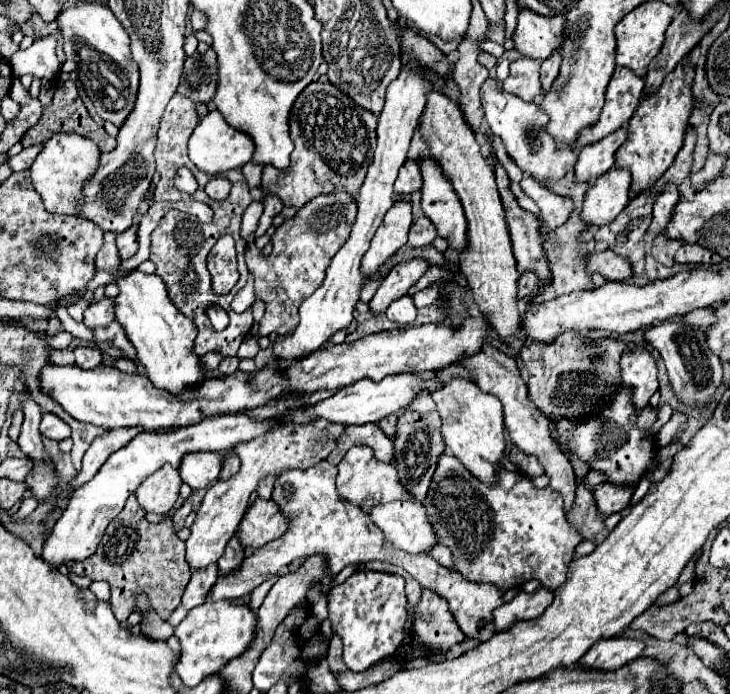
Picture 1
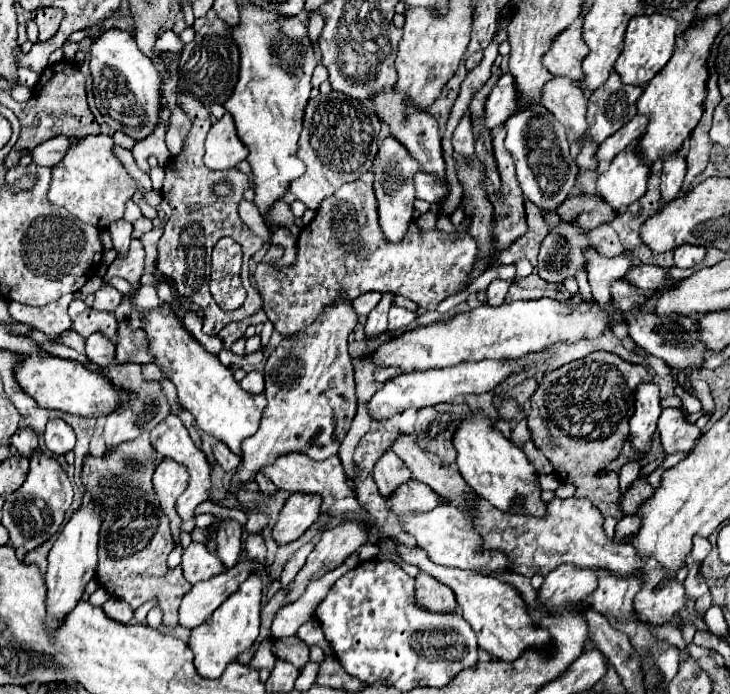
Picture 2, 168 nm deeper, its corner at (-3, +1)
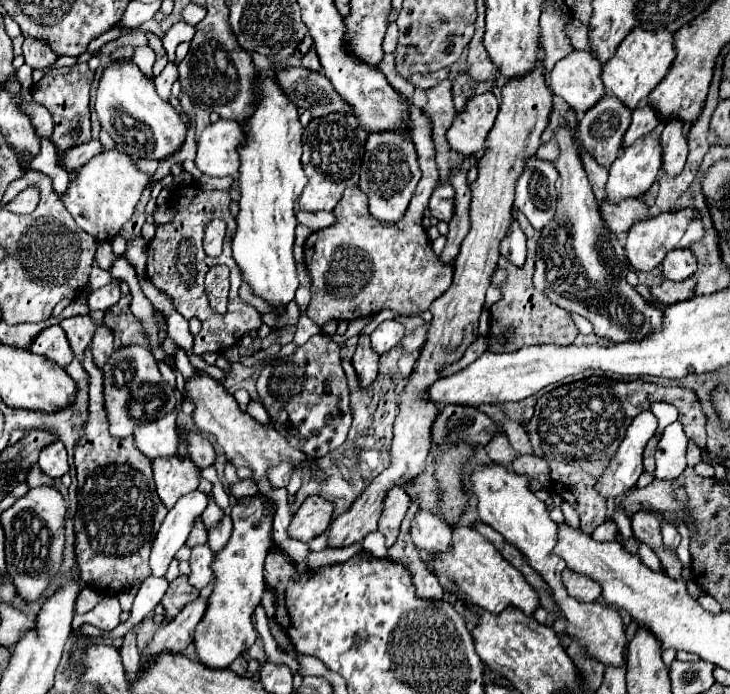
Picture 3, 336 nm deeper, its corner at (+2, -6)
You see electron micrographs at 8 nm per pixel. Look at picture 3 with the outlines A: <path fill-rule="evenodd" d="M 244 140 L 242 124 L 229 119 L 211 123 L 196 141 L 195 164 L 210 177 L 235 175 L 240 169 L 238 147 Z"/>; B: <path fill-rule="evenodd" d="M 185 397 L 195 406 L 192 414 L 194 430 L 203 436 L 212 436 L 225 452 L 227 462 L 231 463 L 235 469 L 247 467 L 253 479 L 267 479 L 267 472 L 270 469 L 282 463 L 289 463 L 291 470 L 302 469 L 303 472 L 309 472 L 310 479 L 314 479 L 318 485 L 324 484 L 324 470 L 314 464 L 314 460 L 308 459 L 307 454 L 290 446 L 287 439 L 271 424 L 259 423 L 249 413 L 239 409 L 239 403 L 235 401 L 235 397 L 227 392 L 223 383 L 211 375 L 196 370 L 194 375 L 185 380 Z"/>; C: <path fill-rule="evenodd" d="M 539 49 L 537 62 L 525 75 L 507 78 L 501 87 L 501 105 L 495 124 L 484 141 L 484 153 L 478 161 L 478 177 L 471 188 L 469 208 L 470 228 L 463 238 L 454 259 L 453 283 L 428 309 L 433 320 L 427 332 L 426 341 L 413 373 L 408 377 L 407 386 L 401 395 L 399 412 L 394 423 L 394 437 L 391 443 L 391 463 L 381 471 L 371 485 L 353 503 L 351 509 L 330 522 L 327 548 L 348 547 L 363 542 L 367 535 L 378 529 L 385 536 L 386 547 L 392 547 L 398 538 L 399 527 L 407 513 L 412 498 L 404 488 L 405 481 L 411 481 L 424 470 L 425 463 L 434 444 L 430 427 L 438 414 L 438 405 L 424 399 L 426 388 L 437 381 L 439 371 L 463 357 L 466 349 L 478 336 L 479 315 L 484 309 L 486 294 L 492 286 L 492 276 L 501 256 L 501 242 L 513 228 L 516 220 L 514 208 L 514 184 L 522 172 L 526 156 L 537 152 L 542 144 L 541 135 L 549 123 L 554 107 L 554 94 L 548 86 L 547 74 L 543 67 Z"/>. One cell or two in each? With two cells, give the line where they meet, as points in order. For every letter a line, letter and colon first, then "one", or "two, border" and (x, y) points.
A: one
B: one
C: two, border (402, 486), (395, 484), (385, 493), (381, 512), (377, 519), (377, 528)

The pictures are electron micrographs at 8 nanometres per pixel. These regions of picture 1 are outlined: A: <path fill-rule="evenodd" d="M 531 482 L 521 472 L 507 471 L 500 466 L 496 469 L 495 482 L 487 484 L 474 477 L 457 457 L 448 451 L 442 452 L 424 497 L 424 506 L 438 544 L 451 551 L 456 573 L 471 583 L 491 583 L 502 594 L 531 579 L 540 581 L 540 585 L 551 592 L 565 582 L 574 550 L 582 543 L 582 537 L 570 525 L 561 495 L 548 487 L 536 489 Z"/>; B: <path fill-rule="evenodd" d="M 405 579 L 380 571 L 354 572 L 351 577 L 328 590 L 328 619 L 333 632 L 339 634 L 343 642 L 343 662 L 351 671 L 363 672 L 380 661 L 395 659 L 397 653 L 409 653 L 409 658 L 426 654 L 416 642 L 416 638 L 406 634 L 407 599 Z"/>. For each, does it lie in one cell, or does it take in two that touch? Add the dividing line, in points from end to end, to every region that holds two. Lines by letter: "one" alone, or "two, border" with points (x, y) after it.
A: one
B: one

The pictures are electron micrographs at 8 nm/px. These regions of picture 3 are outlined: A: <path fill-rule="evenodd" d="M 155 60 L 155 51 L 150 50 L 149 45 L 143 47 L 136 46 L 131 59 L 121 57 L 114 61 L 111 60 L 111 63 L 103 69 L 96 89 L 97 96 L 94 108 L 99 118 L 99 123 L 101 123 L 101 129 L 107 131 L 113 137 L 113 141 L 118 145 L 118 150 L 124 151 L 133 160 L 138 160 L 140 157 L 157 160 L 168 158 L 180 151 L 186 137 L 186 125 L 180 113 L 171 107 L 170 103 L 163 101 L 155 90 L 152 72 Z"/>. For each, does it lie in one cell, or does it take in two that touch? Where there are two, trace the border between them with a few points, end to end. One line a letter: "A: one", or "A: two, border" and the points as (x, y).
A: two, border (132, 58), (141, 69), (152, 78)

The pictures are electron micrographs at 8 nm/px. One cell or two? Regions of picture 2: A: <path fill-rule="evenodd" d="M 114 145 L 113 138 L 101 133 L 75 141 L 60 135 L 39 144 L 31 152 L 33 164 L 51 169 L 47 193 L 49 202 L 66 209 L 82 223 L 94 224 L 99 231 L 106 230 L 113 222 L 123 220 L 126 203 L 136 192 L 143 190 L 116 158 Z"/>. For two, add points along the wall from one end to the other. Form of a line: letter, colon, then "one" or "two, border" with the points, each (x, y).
A: two, border (75, 141), (61, 160), (50, 168)

